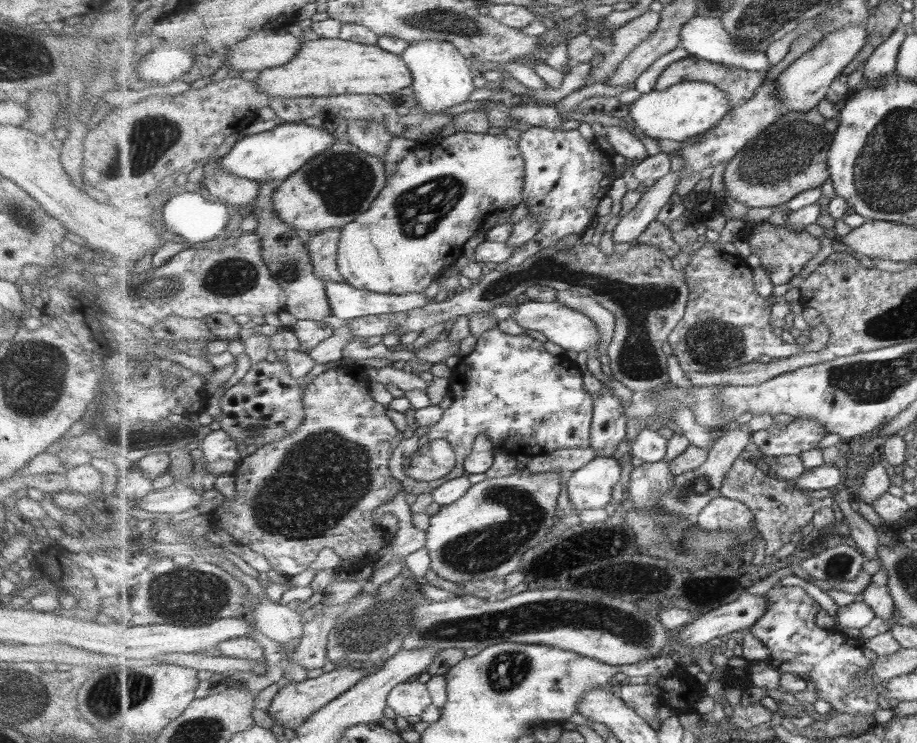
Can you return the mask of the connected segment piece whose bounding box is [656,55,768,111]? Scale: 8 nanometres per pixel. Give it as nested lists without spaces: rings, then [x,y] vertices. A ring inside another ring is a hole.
[[[691,55],[689,58],[668,66],[667,70],[663,72],[663,75],[657,82],[656,90],[667,90],[684,81],[707,82],[717,86],[721,91],[725,91],[725,95],[727,95],[727,99],[729,99],[729,105],[731,105],[731,111],[733,111],[733,109],[745,105],[745,103],[751,101],[751,99],[757,95],[757,91],[763,87],[763,82],[765,82],[765,78],[767,78],[767,71],[768,70],[762,70],[761,72],[755,73],[752,70],[745,69],[729,70],[729,68],[725,68],[724,65],[709,62],[708,60]]]

